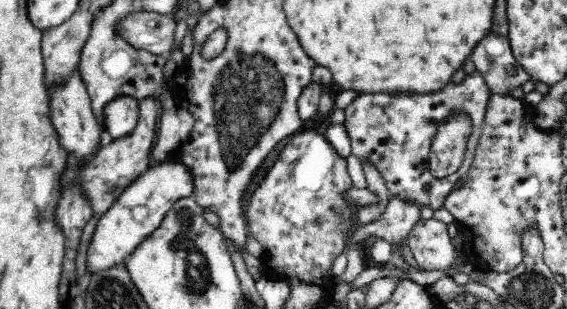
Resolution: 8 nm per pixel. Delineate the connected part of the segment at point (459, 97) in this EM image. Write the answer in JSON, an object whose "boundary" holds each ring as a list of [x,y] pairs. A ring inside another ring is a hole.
{"boundary":[[[478,69],[466,75],[460,84],[454,84],[450,80],[437,91],[384,91],[360,94],[344,108],[344,125],[350,133],[352,154],[359,160],[370,159],[370,163],[378,166],[391,197],[400,196],[409,202],[421,204],[421,207],[430,207],[433,211],[443,208],[447,196],[455,190],[456,182],[465,178],[470,171],[486,110],[492,98],[490,94],[492,91],[486,86]],[[452,111],[466,111],[470,115],[472,134],[460,168],[446,178],[437,178],[430,169],[430,148],[438,123]]]}

